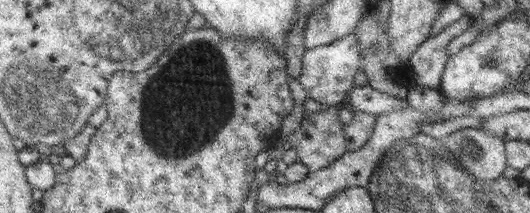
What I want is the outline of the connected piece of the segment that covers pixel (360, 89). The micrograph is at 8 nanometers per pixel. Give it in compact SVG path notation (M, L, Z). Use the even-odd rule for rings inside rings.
M368 84L367 86L355 86L348 92L345 106L354 113L364 111L364 113L372 113L374 115L382 115L390 112L396 112L404 106L408 106L408 99L399 99L392 97L386 93L380 93Z

